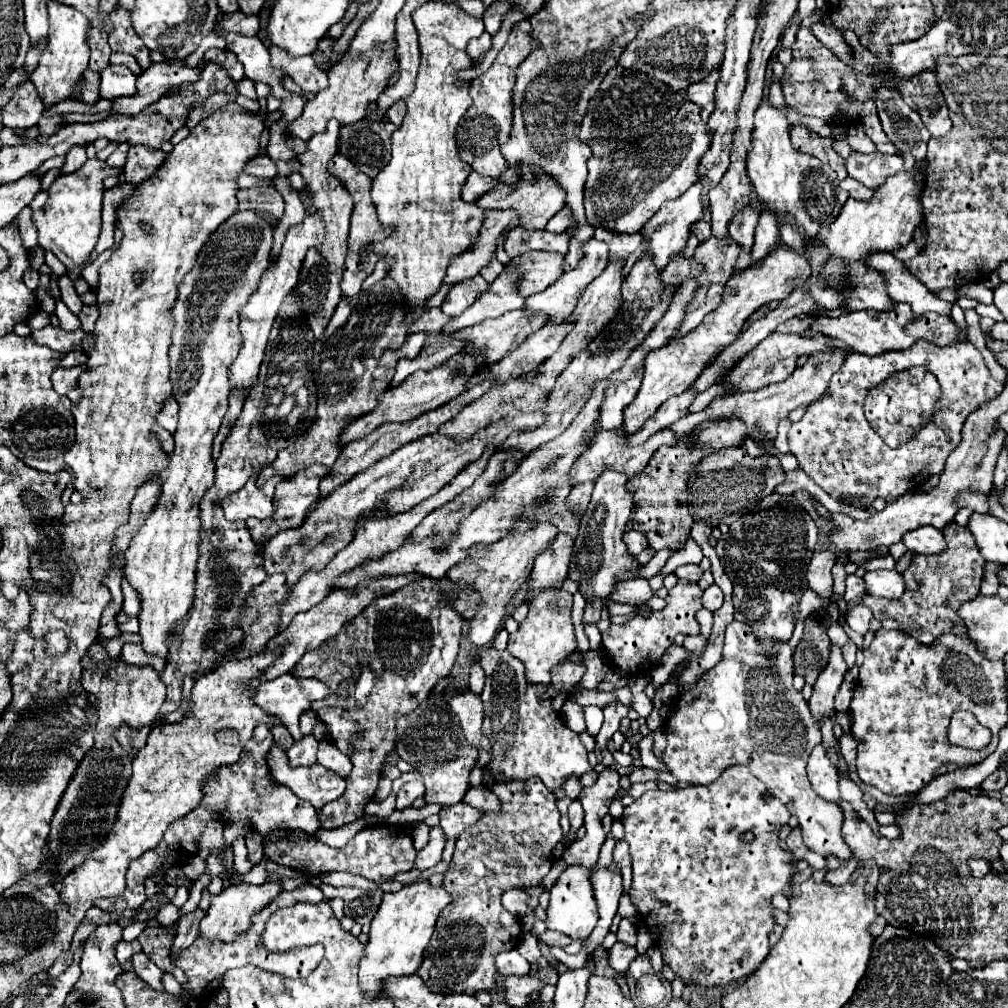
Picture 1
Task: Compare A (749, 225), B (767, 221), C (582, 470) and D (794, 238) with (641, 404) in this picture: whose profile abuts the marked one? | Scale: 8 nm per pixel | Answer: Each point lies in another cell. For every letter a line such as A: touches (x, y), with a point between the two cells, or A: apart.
A: touches (743, 270)
B: touches (766, 254)
C: touches (622, 433)
D: touches (790, 247)

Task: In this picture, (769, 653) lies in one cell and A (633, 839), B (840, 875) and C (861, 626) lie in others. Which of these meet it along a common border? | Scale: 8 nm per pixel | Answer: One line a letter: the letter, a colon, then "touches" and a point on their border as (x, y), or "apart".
A: touches (728, 768)
B: touches (839, 858)
C: apart

